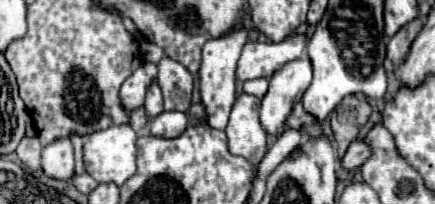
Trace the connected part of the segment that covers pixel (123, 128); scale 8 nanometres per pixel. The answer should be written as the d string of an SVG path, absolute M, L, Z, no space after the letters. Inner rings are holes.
M129 124L109 126L107 130L97 130L95 134L89 134L83 144L83 164L87 174L91 174L97 182L115 182L117 186L121 186L127 178L135 174L135 140L137 134Z

